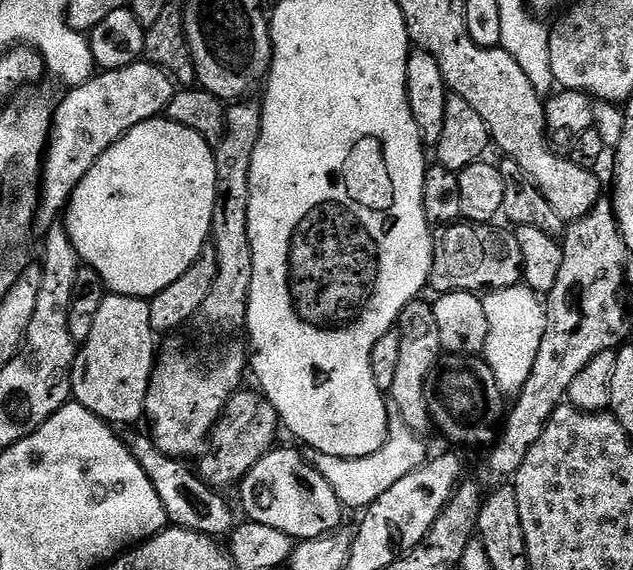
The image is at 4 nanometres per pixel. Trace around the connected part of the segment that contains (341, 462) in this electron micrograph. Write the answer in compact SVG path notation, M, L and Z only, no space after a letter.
M394 418L390 421L390 431L386 440L380 446L380 450L376 450L376 454L353 460L310 450L305 453L306 463L321 474L328 486L332 486L343 509L365 510L372 502L376 502L376 498L380 498L380 494L387 492L391 486L396 486L400 478L406 477L412 470L421 468L426 463L428 453L422 445L422 440L423 437L408 427L402 419Z

